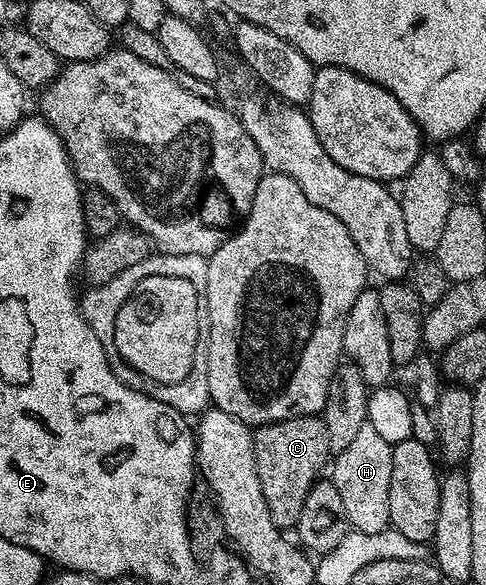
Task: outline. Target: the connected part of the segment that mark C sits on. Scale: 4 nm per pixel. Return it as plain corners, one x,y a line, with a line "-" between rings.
301,415
295,419
285,419
279,423
270,423
266,427
257,428
253,436
256,473
260,477
260,489
264,493
264,501
268,501
268,513
272,513
272,521
279,529
297,528
300,509
304,509
304,497
308,497
312,485
318,482
332,455
328,445
326,423
318,415

